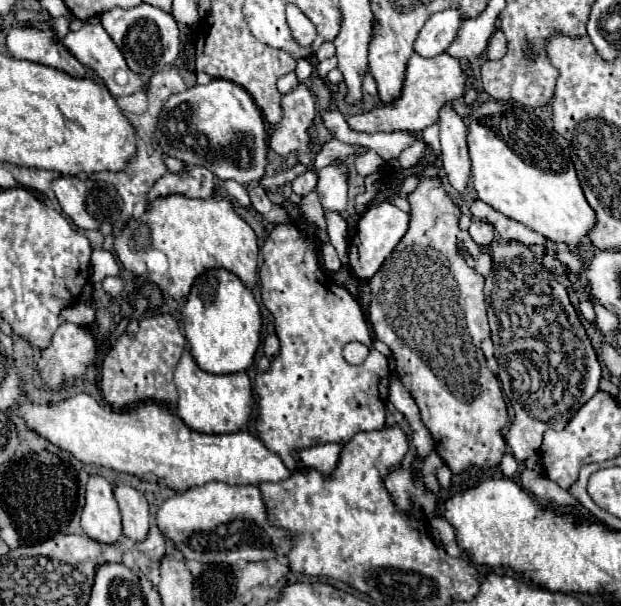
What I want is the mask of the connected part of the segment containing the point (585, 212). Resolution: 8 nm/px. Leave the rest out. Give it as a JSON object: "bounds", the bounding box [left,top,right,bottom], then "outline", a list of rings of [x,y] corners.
{"bounds":[467,101,597,249],"outline":[[[487,101],[469,115],[467,145],[473,163],[471,185],[477,191],[477,199],[481,199],[483,203],[491,205],[495,211],[503,213],[505,217],[523,223],[525,227],[537,231],[539,235],[555,243],[565,243],[571,249],[583,245],[585,237],[595,227],[597,219],[595,219],[595,211],[591,209],[591,205],[583,195],[579,177],[569,157],[569,143],[555,129],[551,129],[535,113],[525,111],[525,107]]]}

